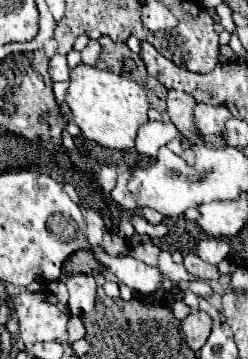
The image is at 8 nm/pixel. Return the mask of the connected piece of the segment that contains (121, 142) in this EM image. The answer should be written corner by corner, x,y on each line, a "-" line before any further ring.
78,64
70,72
70,88
66,92
66,104
72,110
74,122
80,126
82,134
88,140
94,140
106,148
118,148
118,150
130,150
134,148
134,138
140,128
140,124
148,122
148,98
146,90
120,74
114,74
110,70
100,70
96,66

